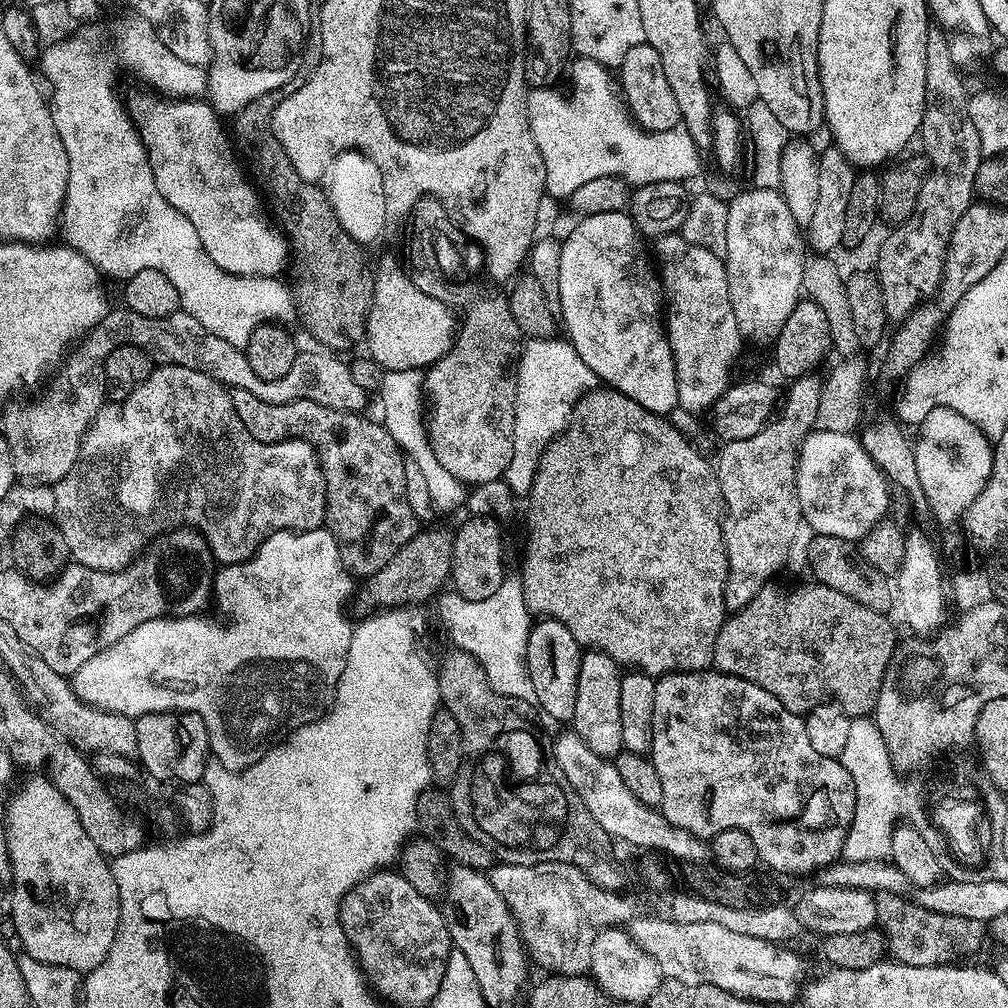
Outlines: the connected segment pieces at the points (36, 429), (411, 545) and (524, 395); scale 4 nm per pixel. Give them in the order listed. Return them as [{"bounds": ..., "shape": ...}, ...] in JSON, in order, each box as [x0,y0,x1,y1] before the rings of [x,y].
[{"bounds":[2,306,368,486],"shape":[[[127,306],[119,307],[105,312],[71,349],[72,357],[70,352],[59,365],[60,373],[52,380],[48,400],[28,400],[25,404],[7,405],[9,408],[4,412],[2,435],[10,446],[12,470],[17,477],[25,476],[25,481],[52,486],[80,459],[80,442],[89,424],[106,403],[104,363],[120,344],[136,344],[153,358],[161,356],[159,359],[166,364],[182,364],[199,372],[209,372],[229,389],[250,390],[250,394],[258,394],[258,398],[266,402],[281,404],[291,400],[309,400],[331,408],[341,408],[344,412],[363,413],[367,409],[364,408],[368,404],[367,390],[356,381],[351,366],[336,357],[339,355],[335,351],[297,351],[294,366],[290,366],[289,372],[282,374],[282,378],[267,380],[250,366],[242,348],[235,348],[226,342],[226,338],[220,338],[208,330],[189,312],[177,310],[168,316],[143,316]]]},{"bounds":[360,528,453,610],"shape":[[[428,528],[417,531],[416,536],[382,570],[363,581],[360,604],[364,610],[387,610],[397,606],[413,606],[435,597],[443,584],[449,583],[452,574],[453,533],[444,528]]]},{"bounds":[502,338,598,497],"shape":[[[564,338],[529,339],[521,347],[516,377],[516,425],[514,454],[506,466],[502,480],[517,497],[527,497],[540,465],[540,456],[549,444],[564,431],[572,416],[572,407],[586,392],[597,387],[598,381],[590,366],[582,362],[578,350]]]}]

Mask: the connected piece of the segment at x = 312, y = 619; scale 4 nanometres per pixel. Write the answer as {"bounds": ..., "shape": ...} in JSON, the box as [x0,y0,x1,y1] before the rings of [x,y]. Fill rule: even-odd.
{"bounds":[70,526,354,770],"shape":[[[321,526],[319,528],[310,528],[306,532],[297,532],[295,530],[285,530],[283,532],[275,532],[274,534],[270,534],[266,539],[261,542],[259,548],[256,549],[256,553],[242,564],[229,564],[227,566],[221,567],[219,571],[215,573],[214,576],[214,592],[216,592],[220,596],[225,596],[228,599],[228,604],[232,607],[232,620],[228,620],[225,624],[212,624],[212,620],[208,616],[208,614],[180,614],[184,616],[172,616],[176,614],[164,614],[168,616],[163,616],[163,614],[157,615],[155,618],[144,618],[141,619],[141,622],[138,626],[134,626],[130,629],[129,632],[125,632],[123,636],[119,637],[115,642],[109,643],[107,646],[99,649],[92,655],[91,660],[87,660],[86,662],[82,662],[81,664],[76,664],[74,670],[76,673],[71,673],[70,679],[72,681],[72,689],[78,694],[80,698],[86,701],[88,704],[93,704],[95,708],[101,708],[102,710],[106,710],[107,712],[117,712],[118,714],[122,714],[123,716],[131,716],[133,718],[138,716],[145,716],[148,712],[167,712],[169,710],[175,710],[177,712],[193,712],[194,714],[198,714],[202,718],[202,722],[206,722],[206,730],[208,731],[208,746],[211,752],[211,755],[215,757],[215,759],[222,766],[226,766],[227,768],[233,770],[239,770],[241,768],[248,767],[249,764],[252,763],[254,757],[257,755],[256,747],[259,746],[260,743],[263,742],[267,736],[272,736],[276,731],[279,730],[280,727],[284,724],[284,719],[287,718],[288,715],[292,715],[296,722],[304,722],[309,718],[315,717],[317,714],[323,713],[325,709],[331,705],[332,698],[336,694],[336,687],[338,686],[338,682],[342,678],[342,670],[346,666],[346,662],[348,661],[348,655],[350,654],[350,638],[352,637],[352,629],[354,627],[353,621],[348,621],[348,616],[344,613],[344,607],[348,604],[348,595],[352,592],[352,583],[354,583],[354,577],[351,572],[348,571],[347,568],[344,567],[344,562],[340,557],[340,545],[335,536],[332,535],[331,532],[328,531],[327,527]]]}

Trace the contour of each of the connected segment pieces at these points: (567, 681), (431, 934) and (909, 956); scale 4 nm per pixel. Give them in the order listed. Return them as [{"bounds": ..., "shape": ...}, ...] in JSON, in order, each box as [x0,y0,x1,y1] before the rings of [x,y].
[{"bounds":[524,618,582,722],"shape":[[[540,618],[528,631],[524,661],[528,665],[528,673],[534,682],[536,700],[542,712],[544,707],[545,714],[553,716],[556,720],[571,722],[574,718],[581,655],[582,645],[574,638],[574,634],[570,634],[570,630],[566,630],[566,626],[562,626],[562,622]]]},{"bounds":[340,876,454,1006],"shape":[[[403,876],[400,879],[400,892],[388,892],[388,896],[380,896],[380,904],[364,904],[364,900],[372,900],[372,896],[358,896],[354,890],[347,892],[343,899],[352,900],[352,904],[348,904],[348,908],[340,905],[340,924],[345,936],[351,937],[355,957],[367,983],[381,997],[406,1004],[423,1003],[428,1006],[440,993],[437,984],[444,968],[445,953],[453,950],[454,945],[452,938],[445,936],[440,917],[420,896],[416,896],[413,889],[414,886]]]},{"bounds":[876,892,986,966],"shape":[[[885,892],[876,896],[876,924],[884,934],[887,951],[891,959],[898,964],[906,966],[934,966],[935,964],[955,965],[963,956],[972,956],[984,944],[986,940],[986,928],[981,921],[970,918],[958,918],[938,914],[934,910],[926,909],[916,903],[915,899],[903,900],[903,895],[894,892]]]}]

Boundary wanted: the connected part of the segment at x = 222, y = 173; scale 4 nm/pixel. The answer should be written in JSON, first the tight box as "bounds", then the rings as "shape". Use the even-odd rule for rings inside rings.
{"bounds":[126,92,290,277],"shape":[[[148,92],[145,96],[127,97],[126,100],[132,122],[140,132],[140,140],[148,152],[154,182],[162,198],[166,198],[166,202],[170,202],[187,217],[198,230],[198,236],[202,238],[202,244],[208,255],[227,272],[231,272],[233,276],[279,277],[284,263],[288,260],[288,252],[290,253],[289,241],[285,233],[270,219],[269,213],[267,211],[264,213],[260,209],[261,193],[257,191],[249,177],[249,181],[244,177],[244,172],[240,169],[241,161],[234,151],[233,141],[225,125],[224,128],[220,125],[221,117],[211,103],[203,99],[171,99],[167,100],[164,96],[155,96],[154,93]]]}

